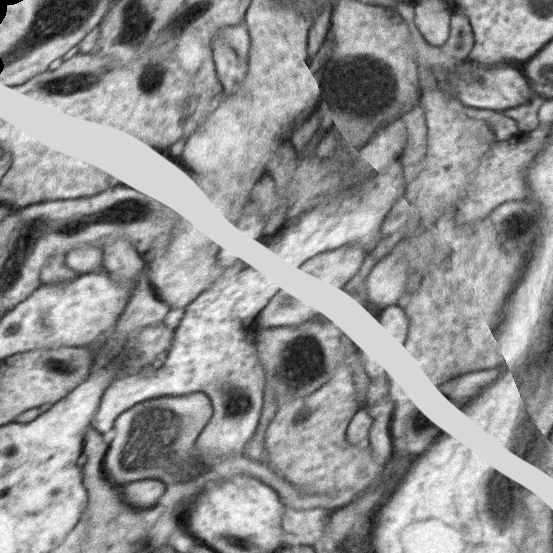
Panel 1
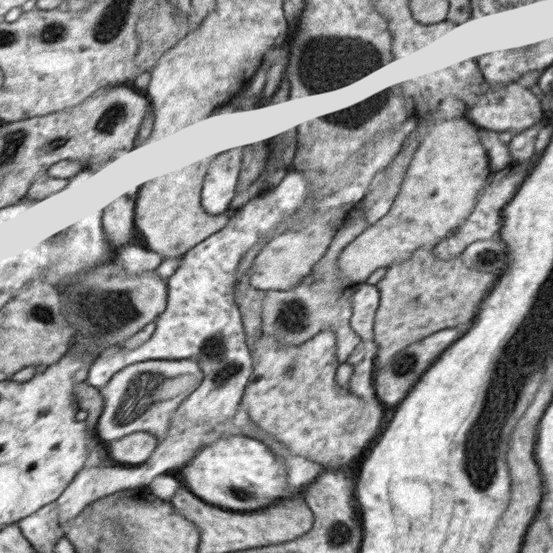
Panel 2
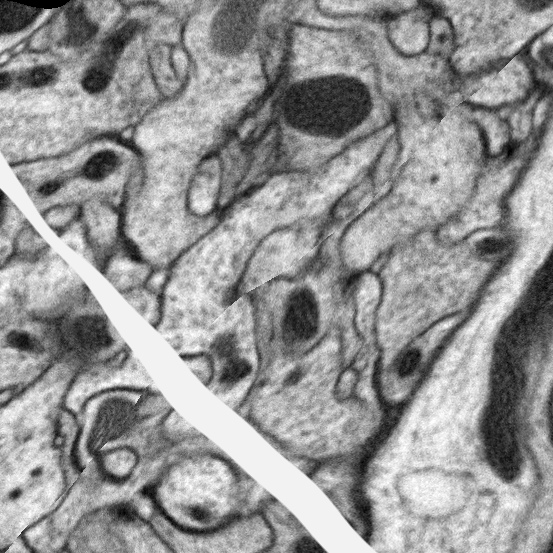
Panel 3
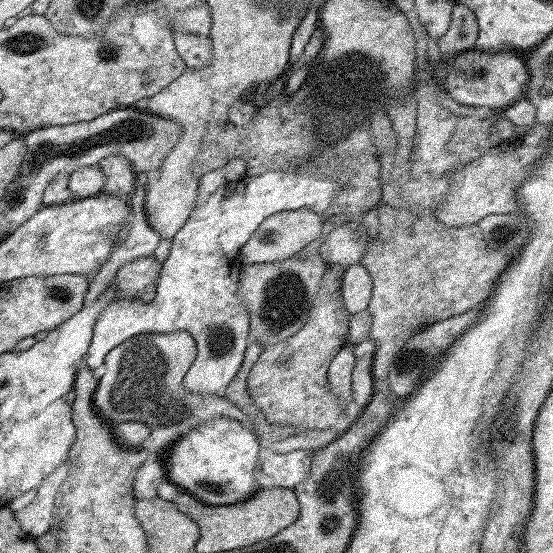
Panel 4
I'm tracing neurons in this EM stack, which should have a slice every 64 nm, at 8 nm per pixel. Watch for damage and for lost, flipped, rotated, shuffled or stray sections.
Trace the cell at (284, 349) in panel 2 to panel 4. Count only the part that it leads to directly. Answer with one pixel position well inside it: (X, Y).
(288, 385)

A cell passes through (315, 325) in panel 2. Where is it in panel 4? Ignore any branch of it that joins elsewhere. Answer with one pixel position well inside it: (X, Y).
(280, 297)

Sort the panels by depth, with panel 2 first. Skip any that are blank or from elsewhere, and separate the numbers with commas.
2, 3, 1, 4

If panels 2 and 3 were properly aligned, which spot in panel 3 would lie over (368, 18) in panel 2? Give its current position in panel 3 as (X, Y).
(350, 55)

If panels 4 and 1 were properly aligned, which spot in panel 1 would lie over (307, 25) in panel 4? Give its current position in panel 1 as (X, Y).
(321, 26)

